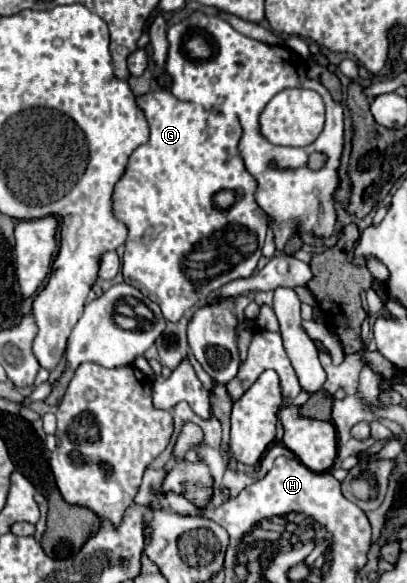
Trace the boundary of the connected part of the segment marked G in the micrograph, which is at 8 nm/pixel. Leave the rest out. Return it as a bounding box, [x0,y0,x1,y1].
[112,90,268,322]

